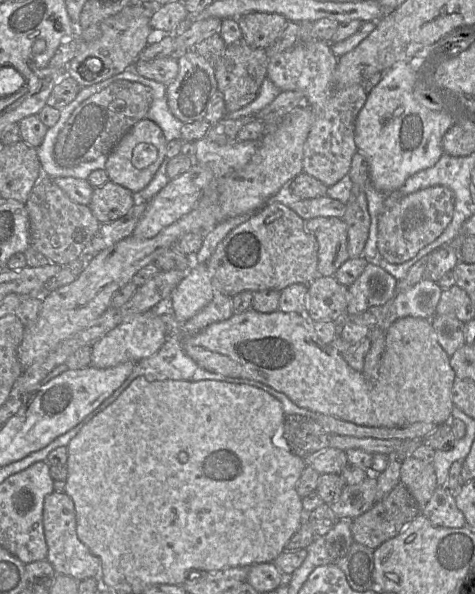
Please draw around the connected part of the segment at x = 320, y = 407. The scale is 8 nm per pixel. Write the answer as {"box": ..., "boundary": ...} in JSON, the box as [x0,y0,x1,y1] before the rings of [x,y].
{"box":[182,308,456,427],"boundary":[[[251,308],[229,319],[212,323],[196,334],[183,337],[182,347],[190,358],[209,372],[261,382],[285,394],[302,408],[343,421],[367,427],[395,427],[415,422],[449,424],[454,408],[451,391],[456,374],[450,365],[450,356],[438,342],[430,319],[404,317],[389,326],[375,380],[366,379],[330,344],[323,343],[313,323],[305,314],[297,312],[261,313]]]}

